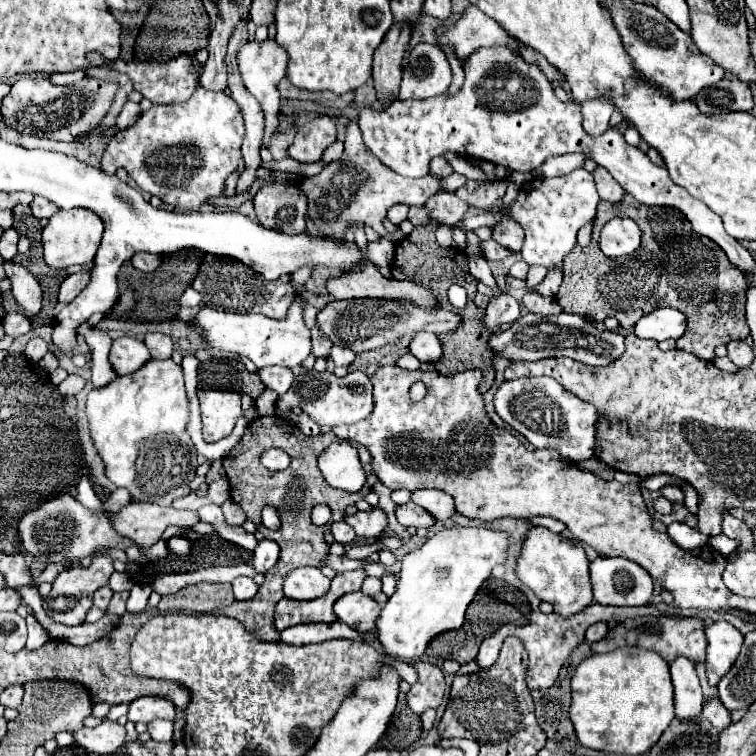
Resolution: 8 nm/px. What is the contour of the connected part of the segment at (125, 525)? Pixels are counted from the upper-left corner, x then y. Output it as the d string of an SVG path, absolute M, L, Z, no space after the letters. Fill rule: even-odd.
M131 503L117 513L107 513L113 529L131 539L139 547L153 547L163 531L171 525L193 527L199 521L195 511L177 511L173 507L159 507L153 503Z

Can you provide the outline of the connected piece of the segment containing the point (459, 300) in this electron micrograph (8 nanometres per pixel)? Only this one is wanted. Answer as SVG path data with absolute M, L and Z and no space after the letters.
M453 285L453 287L449 289L449 303L451 303L453 307L457 307L457 309L465 307L465 303L467 303L467 291L465 291L461 285Z

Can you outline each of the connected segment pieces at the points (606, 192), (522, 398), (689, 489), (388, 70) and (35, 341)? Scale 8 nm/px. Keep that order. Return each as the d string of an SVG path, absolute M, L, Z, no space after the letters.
M597 167L597 169L593 171L593 177L595 177L597 191L599 191L599 197L601 197L601 199L605 199L605 201L613 201L613 203L621 201L621 197L623 197L625 191L623 191L621 185L609 175L607 169Z
M535 377L535 379L513 379L503 381L495 393L495 411L497 415L515 431L519 431L531 445L537 449L557 449L563 457L573 459L575 463L591 459L595 449L595 423L597 409L571 391L561 387L555 379Z
M689 484L682 488L685 493L685 507L687 511L697 517L697 511L699 511L699 503L696 490Z
M397 23L373 55L373 87L379 101L395 101L399 97L401 61L409 39L411 29L405 23Z
M33 337L33 339L29 339L29 343L27 343L27 347L25 347L25 357L29 359L29 361L39 361L43 355L47 353L47 343L41 339L41 337Z

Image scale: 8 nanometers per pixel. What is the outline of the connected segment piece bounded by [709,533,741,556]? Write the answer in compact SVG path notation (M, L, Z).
M723 533L718 535L717 537L712 537L709 539L709 545L715 549L716 551L720 552L724 556L728 556L730 553L733 553L735 549L739 549L739 541L733 541L731 537L727 537Z

